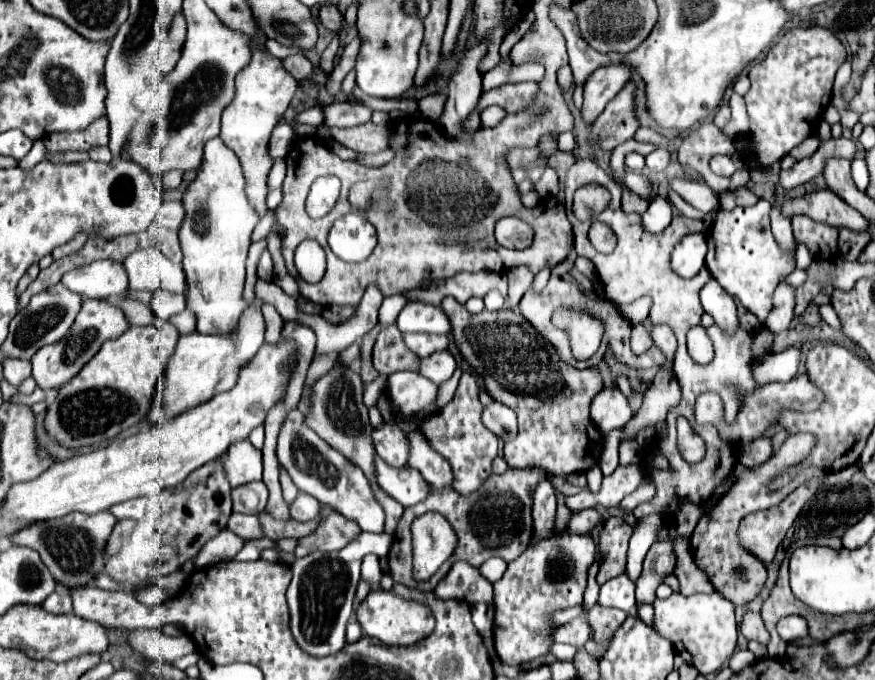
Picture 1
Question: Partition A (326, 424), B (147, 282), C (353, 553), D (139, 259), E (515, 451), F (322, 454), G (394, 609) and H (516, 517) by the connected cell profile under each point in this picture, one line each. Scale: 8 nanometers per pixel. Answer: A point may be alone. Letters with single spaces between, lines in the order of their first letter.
A
B D
C
E
F
G
H

